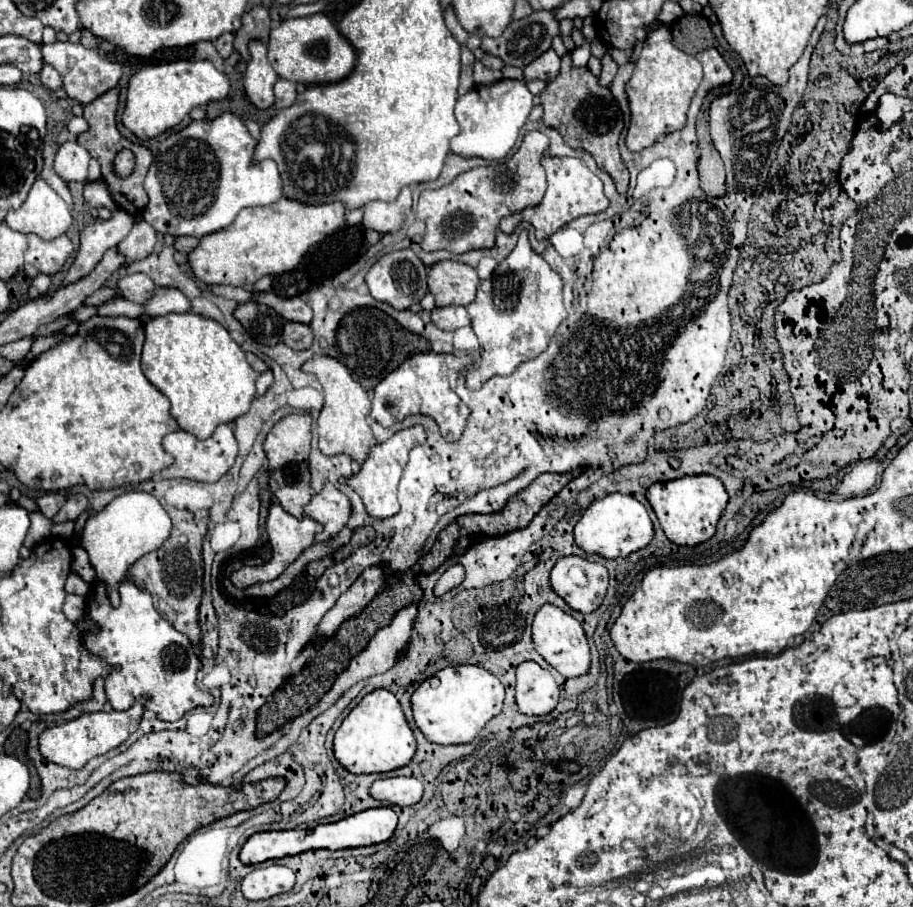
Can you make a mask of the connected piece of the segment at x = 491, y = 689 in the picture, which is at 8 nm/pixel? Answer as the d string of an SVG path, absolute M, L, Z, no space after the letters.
M450 665L450 667L440 669L436 673L436 677L440 679L438 685L432 685L432 681L426 679L412 695L412 711L414 711L414 721L416 721L418 729L424 733L424 737L428 741L438 743L438 745L470 743L482 731L482 727L502 711L504 685L498 681L498 677L494 677L490 671L486 671L484 667L478 667L478 665L456 665L456 667Z

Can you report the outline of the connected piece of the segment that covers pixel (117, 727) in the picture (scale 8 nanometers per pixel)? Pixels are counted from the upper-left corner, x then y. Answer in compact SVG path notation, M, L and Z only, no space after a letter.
M140 697L130 709L126 711L98 711L98 713L84 713L78 719L72 719L68 723L56 725L52 729L46 729L40 733L40 753L44 759L70 767L70 769L82 769L92 757L104 755L110 749L116 749L120 743L124 743L140 725L142 713L144 713L146 699Z

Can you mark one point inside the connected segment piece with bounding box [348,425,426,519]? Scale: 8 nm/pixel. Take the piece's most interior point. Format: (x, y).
(377, 481)

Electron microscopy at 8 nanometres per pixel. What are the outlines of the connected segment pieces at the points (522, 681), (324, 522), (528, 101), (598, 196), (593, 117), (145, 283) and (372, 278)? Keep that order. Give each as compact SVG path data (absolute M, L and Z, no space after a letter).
M524 661L516 669L516 703L524 715L544 717L558 705L560 689L550 675L534 661Z
M326 483L324 489L318 495L314 495L312 501L304 507L304 515L318 521L324 527L324 531L316 535L316 541L328 541L330 537L338 535L340 529L346 527L350 511L350 499L330 483Z
M502 79L492 87L470 89L456 103L456 121L460 125L460 135L452 139L450 151L464 159L504 159L512 151L518 139L518 131L526 123L532 105L532 93L526 89L524 81Z
M546 155L542 159L542 167L546 169L548 177L548 189L544 199L533 207L527 207L514 215L518 215L518 225L521 221L527 221L534 225L536 229L536 239L544 241L550 235L554 235L560 227L568 225L570 221L582 217L582 215L592 215L604 211L610 201L604 195L602 181L586 167L582 159L572 159L572 157L550 157Z
M566 53L562 57L562 69L558 77L546 85L546 89L540 93L540 99L544 107L542 121L548 127L556 129L570 147L588 151L598 167L614 179L618 193L626 193L628 169L624 167L618 153L618 139L624 127L624 117L612 91L608 87L602 87L598 83L598 77L592 75L588 67L576 67L570 53Z
M132 273L118 279L120 295L132 303L144 303L146 299L150 299L150 293L154 291L154 287L156 287L154 281L150 281L146 273Z
M400 249L384 255L380 261L376 261L370 271L366 273L366 285L370 289L370 295L376 301L388 303L394 309L408 309L412 303L418 303L426 293L426 267L424 263L416 257L412 249Z

